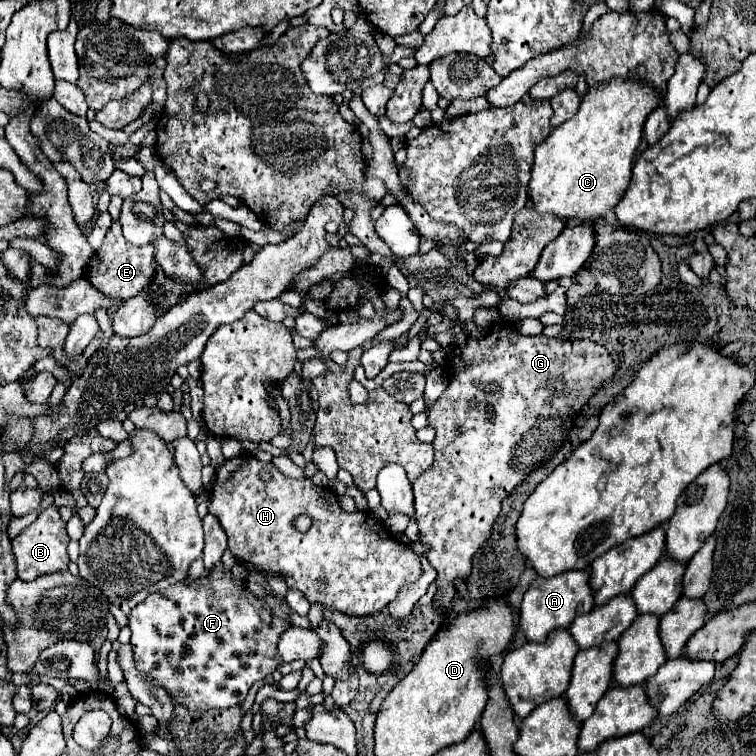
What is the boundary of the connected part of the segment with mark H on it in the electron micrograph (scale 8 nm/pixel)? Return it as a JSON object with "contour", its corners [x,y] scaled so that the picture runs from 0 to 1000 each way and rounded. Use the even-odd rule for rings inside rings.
{"contour":[[[331,601],[296,608],[296,614],[288,619],[275,677],[291,688],[291,696],[302,706],[302,725],[315,741],[347,751],[354,762],[376,765],[381,778],[397,780],[410,796],[421,796],[463,815],[487,815],[503,810],[526,788],[532,775],[556,765],[556,741],[545,722],[524,717],[508,690],[497,688],[487,677],[455,677],[447,667],[447,659],[434,646],[418,643],[413,635],[378,632],[360,611],[347,611]],[[344,622],[354,622],[360,635],[347,638],[341,632]],[[394,683],[413,685],[407,704],[392,701],[389,688]]]}

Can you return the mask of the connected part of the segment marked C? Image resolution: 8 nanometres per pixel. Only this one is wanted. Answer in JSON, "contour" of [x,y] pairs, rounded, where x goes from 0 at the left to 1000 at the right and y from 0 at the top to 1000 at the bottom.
{"contour":[[[810,106],[799,108],[791,116],[778,116],[778,124],[770,130],[770,140],[765,151],[746,164],[735,167],[728,180],[709,193],[704,235],[701,235],[701,265],[712,283],[730,283],[738,288],[765,288],[767,294],[788,294],[802,286],[820,262],[833,241],[836,209],[849,183],[849,167],[857,153],[870,140],[868,122],[844,106]]]}

